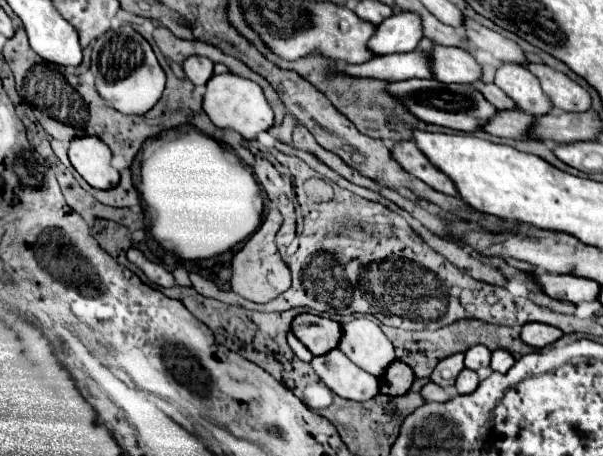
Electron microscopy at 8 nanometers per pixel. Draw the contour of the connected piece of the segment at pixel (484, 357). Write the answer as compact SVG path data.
M474 345L466 351L466 361L464 365L468 369L474 369L478 371L480 367L490 367L490 349L488 347L482 347L482 345Z

